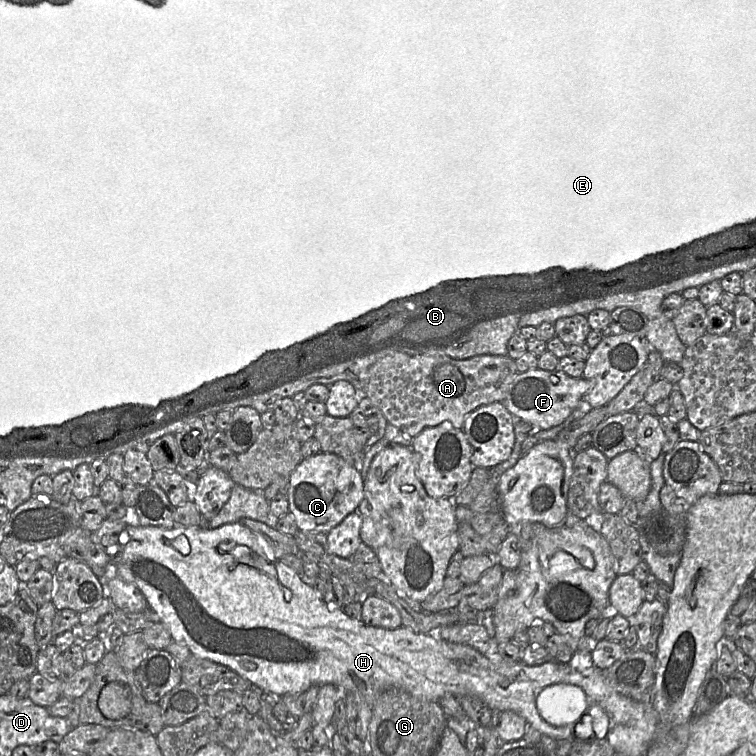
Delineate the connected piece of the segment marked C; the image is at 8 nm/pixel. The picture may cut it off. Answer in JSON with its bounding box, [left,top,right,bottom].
[285,452,364,534]

